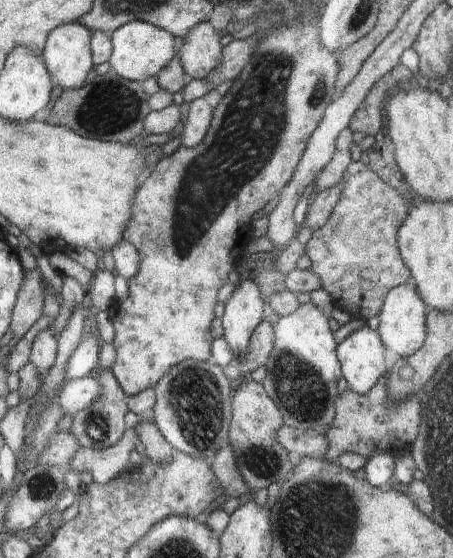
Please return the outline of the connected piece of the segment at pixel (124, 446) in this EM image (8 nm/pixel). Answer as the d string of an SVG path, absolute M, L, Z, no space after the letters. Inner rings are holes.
M136 427L125 428L122 438L114 445L103 450L90 450L90 448L78 448L69 467L81 473L88 470L93 482L106 484L110 478L116 478L129 464L130 452L138 443Z

